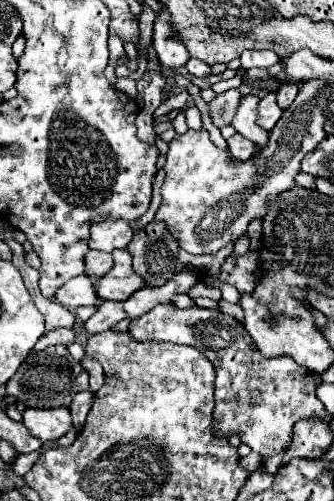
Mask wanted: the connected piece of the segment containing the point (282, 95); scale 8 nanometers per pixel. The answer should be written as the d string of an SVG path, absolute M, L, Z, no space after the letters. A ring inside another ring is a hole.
M284 82L278 90L278 106L282 110L286 110L292 104L292 100L296 98L296 94L298 94L298 84L296 82Z

